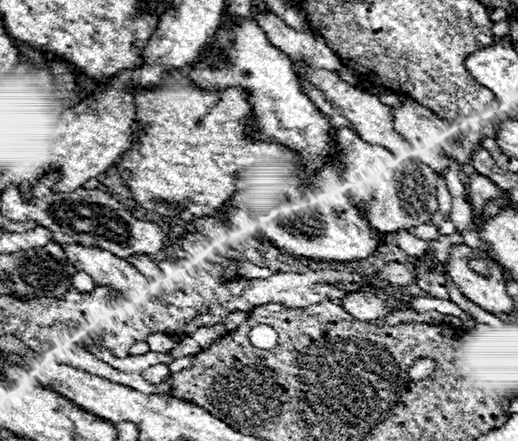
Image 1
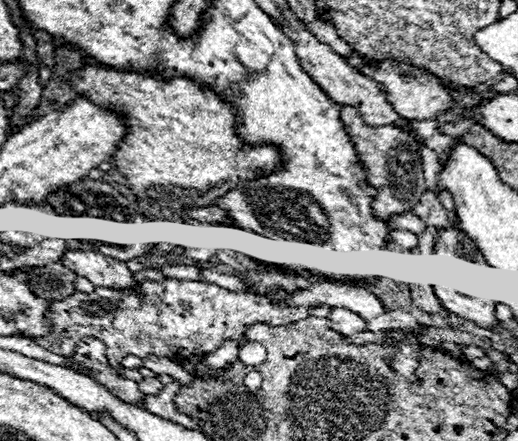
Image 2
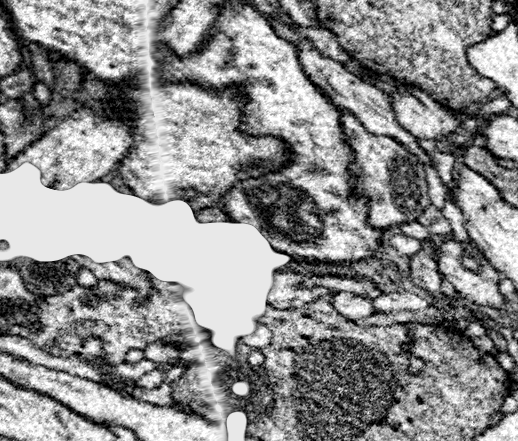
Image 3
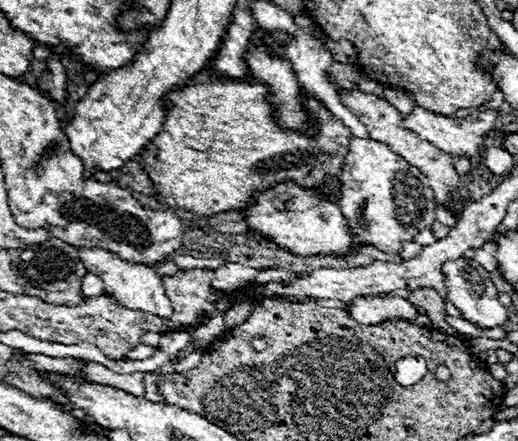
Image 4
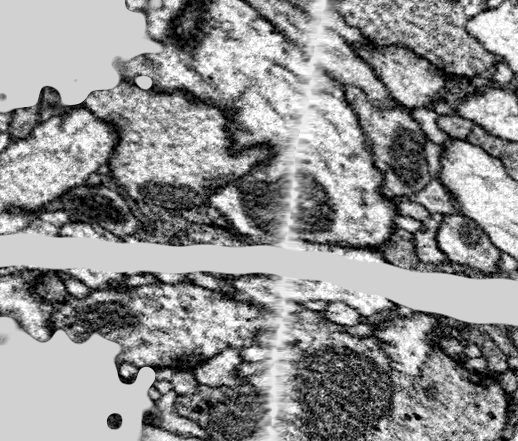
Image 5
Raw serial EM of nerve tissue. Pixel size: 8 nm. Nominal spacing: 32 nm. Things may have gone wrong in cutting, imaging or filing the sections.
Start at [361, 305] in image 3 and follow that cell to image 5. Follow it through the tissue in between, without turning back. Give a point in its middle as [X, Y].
[339, 313]

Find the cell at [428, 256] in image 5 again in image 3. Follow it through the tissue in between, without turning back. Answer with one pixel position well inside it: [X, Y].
[425, 274]

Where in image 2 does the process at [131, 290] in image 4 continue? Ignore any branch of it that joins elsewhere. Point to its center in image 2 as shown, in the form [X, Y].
[102, 272]

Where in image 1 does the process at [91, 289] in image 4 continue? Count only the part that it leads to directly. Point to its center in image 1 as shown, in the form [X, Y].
[84, 282]

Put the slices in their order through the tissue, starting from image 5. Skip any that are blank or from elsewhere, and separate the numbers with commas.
5, 2, 3, 1, 4

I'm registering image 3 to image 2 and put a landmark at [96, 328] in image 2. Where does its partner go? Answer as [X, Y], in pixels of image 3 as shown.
[97, 322]

